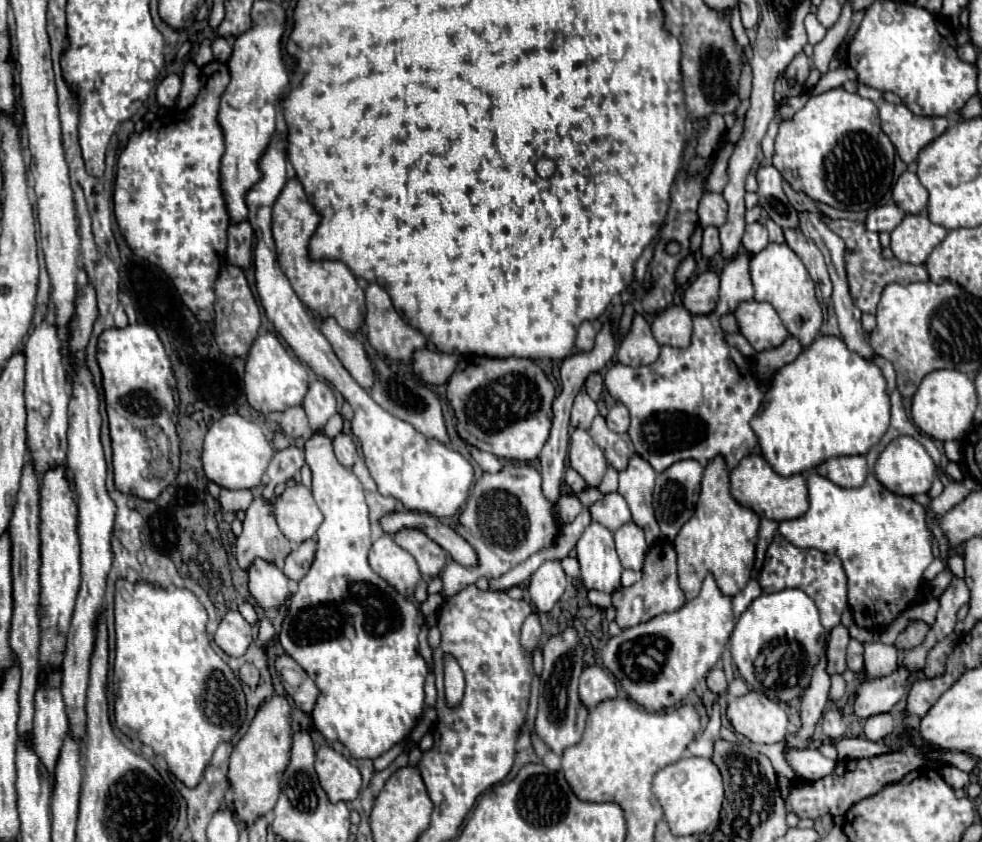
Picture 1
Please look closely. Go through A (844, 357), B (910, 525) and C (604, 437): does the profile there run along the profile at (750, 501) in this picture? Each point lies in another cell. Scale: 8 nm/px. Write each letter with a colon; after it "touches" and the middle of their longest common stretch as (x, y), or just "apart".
A: touches (774, 470)
B: touches (808, 503)
C: apart

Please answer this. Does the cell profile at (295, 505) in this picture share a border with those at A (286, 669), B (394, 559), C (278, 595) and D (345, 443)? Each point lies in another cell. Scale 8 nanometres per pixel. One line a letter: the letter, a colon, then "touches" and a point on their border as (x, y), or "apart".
A: apart
B: apart
C: apart
D: apart

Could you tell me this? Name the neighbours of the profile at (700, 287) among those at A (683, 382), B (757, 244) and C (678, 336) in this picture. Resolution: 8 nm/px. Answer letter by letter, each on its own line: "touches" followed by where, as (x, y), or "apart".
A: touches (716, 303)
B: apart
C: touches (688, 310)

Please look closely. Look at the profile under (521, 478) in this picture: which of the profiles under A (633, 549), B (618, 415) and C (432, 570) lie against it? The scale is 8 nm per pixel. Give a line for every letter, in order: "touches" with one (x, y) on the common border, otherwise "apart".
A: apart
B: apart
C: touches (444, 567)

